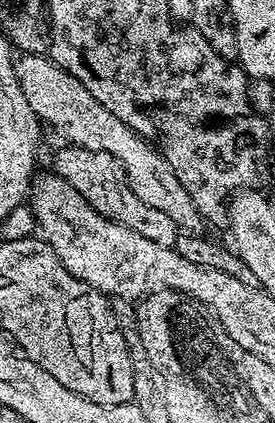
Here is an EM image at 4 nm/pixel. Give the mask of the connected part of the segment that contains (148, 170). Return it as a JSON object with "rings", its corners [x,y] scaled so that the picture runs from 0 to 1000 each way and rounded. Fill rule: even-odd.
{"rings":[[[80,123],[58,137],[69,206],[84,206],[84,225],[98,225],[98,243],[113,243],[113,262],[167,298],[211,305],[255,345],[324,350],[331,357],[382,357],[415,369],[458,404],[458,423],[476,452],[505,473],[575,499],[604,501],[633,527],[662,544],[702,546],[716,530],[735,530],[738,515],[716,501],[709,480],[687,454],[651,433],[636,404],[607,385],[607,376],[527,326],[505,324],[487,305],[462,300],[287,187],[273,187],[244,168],[229,168],[138,125]]]}

